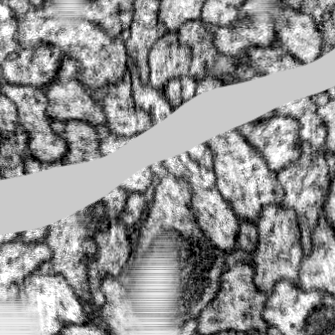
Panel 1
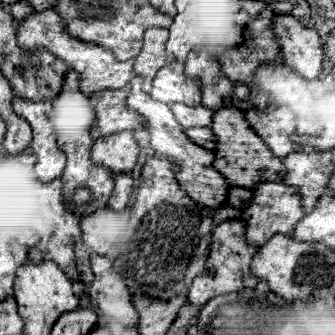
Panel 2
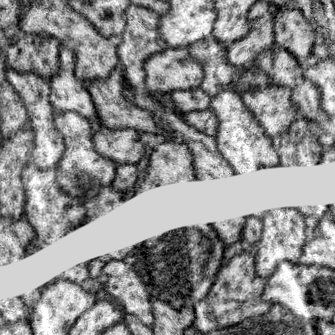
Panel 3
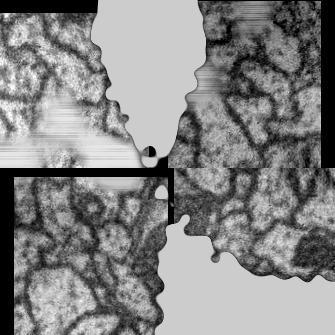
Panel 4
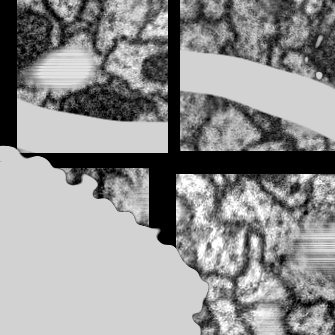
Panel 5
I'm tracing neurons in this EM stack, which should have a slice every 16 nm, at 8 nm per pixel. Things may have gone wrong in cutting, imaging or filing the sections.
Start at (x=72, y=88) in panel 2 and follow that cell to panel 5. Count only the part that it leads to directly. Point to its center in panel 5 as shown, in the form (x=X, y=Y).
(x=254, y=286)

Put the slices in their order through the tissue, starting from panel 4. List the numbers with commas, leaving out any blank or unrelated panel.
4, 2, 1, 3, 5

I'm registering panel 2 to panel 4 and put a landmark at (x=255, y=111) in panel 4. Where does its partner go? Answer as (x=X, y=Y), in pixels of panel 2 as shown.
(x=275, y=124)

